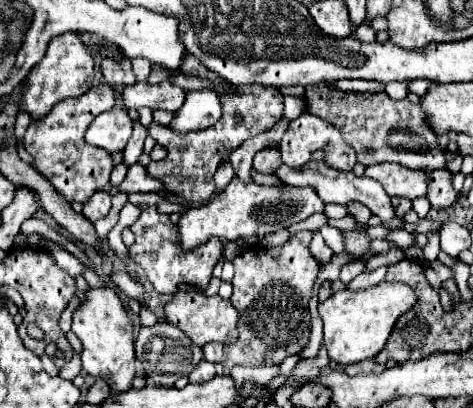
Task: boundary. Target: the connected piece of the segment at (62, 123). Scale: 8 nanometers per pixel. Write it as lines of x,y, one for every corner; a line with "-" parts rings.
96,87
84,93
80,101
64,101
64,105
56,105
44,121
30,123
24,135
24,147
34,157
36,169
54,185
54,189
66,201
86,203
96,191
110,187
110,173
112,173
112,159
110,153
104,149
96,149
84,141
84,133
88,125
100,113
114,107
114,89
110,87

